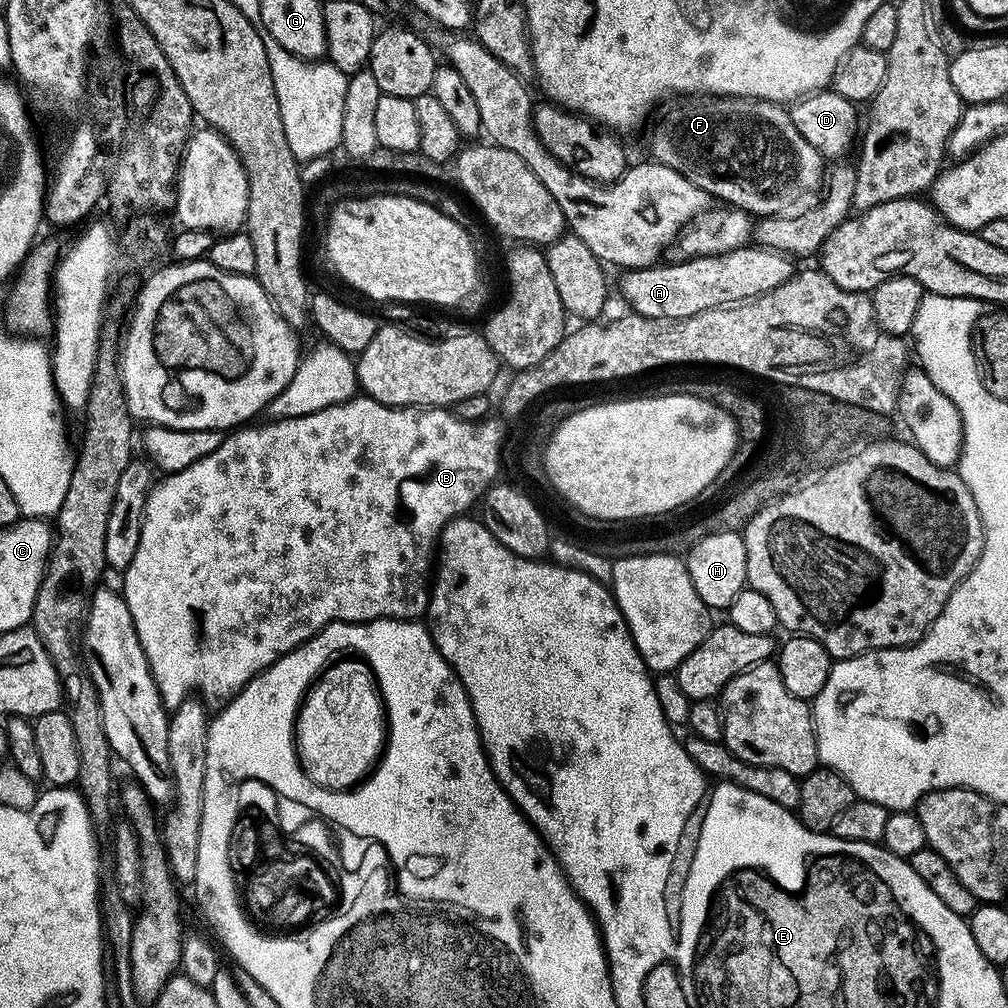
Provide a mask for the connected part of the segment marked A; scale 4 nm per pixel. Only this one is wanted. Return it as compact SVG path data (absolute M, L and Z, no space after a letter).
M741 246L721 256L693 256L681 259L681 264L657 262L650 268L634 268L623 273L620 292L631 311L638 316L677 320L702 314L702 310L714 310L714 306L726 306L730 302L742 302L782 286L794 275L792 256L787 252L775 252L772 248Z

